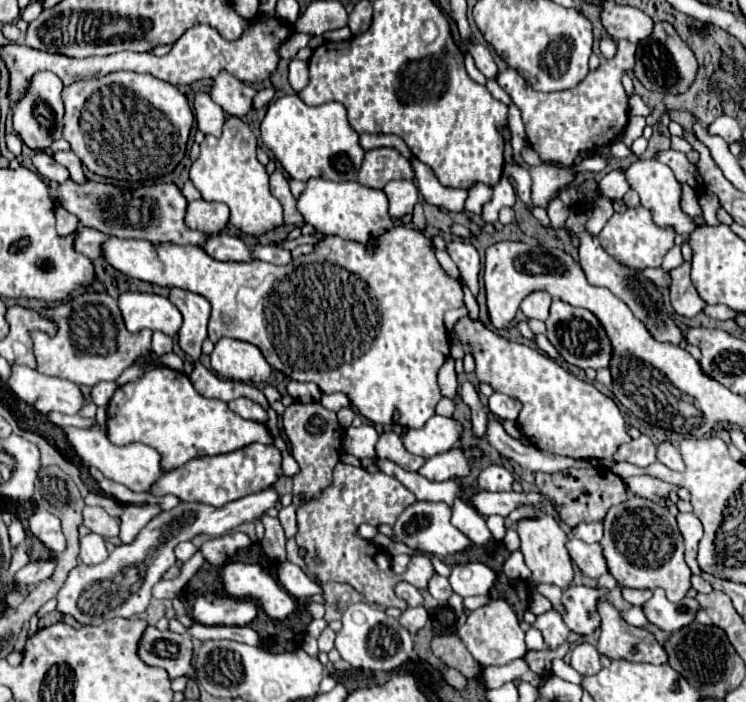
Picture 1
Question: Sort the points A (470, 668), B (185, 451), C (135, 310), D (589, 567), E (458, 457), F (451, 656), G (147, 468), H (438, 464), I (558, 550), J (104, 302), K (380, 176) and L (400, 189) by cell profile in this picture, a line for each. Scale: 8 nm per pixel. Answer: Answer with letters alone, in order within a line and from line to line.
A F
B
C
D
E H
G
I
J
K
L

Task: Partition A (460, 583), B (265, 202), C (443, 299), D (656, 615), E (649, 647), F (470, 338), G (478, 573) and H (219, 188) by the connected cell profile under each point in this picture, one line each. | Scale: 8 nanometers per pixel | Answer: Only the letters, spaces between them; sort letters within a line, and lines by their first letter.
A G
B H
C
D
E
F

